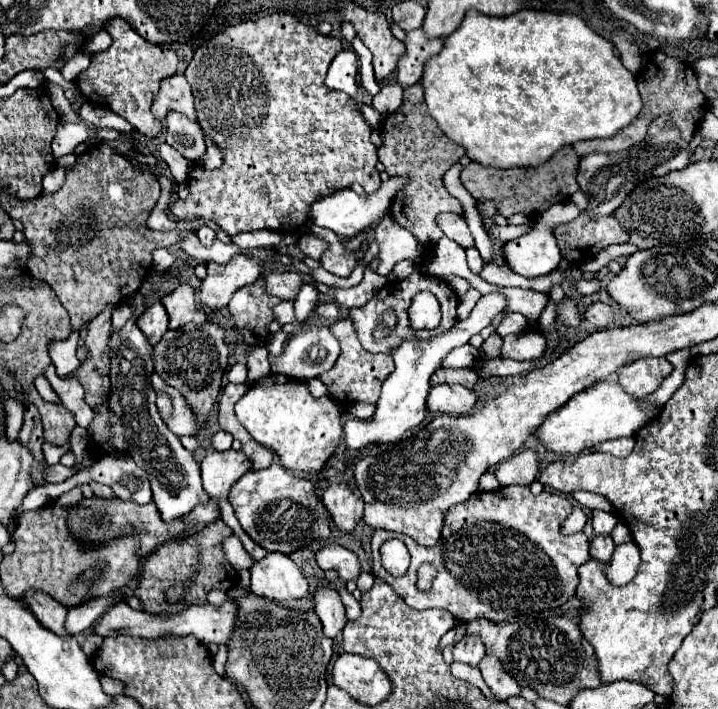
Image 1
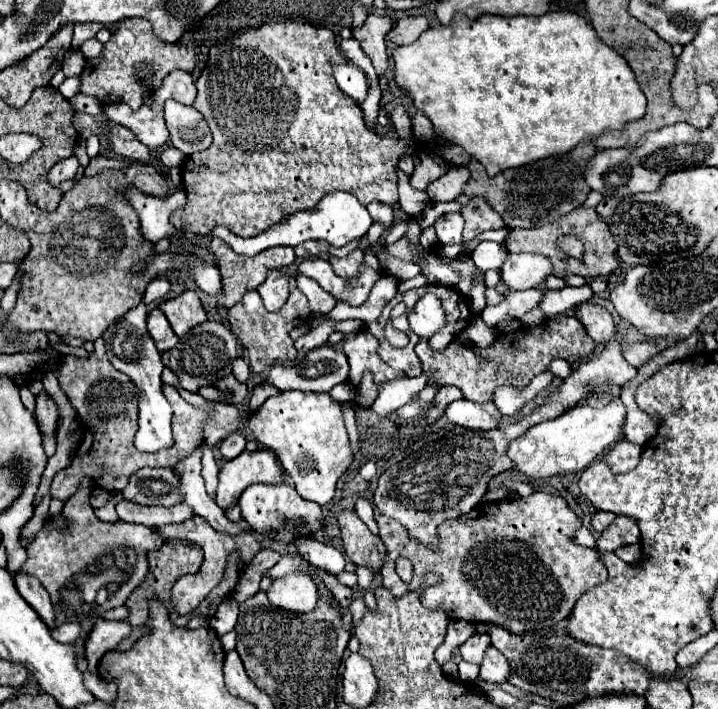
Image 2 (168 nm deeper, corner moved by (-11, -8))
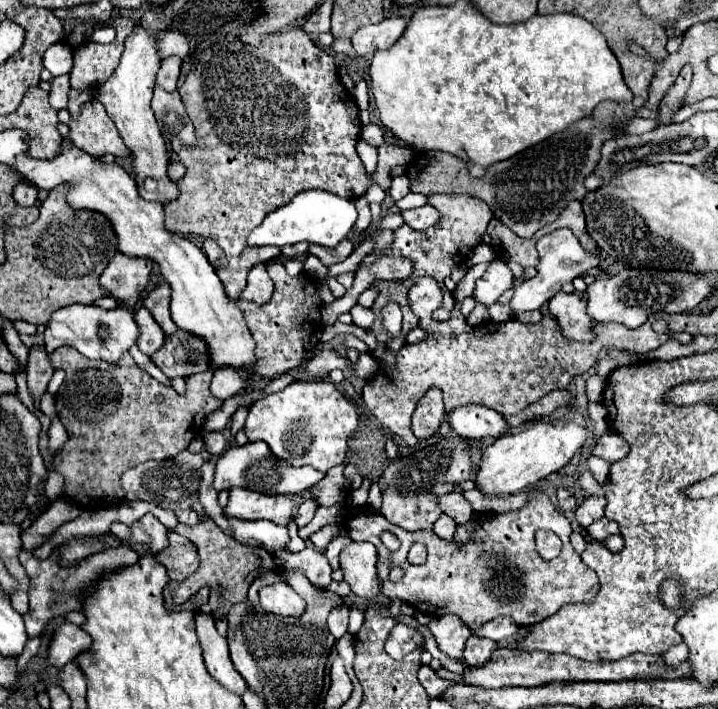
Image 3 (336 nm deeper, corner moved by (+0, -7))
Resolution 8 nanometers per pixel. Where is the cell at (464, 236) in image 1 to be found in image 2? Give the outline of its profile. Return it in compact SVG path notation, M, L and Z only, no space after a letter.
M446 213L436 221L438 241L444 245L462 245L464 219L460 213Z

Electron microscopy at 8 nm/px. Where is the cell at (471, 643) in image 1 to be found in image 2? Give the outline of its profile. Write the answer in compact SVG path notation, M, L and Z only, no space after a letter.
M488 633L472 635L464 645L460 645L460 655L464 661L478 665L480 661L484 661L488 647L490 647L490 635Z

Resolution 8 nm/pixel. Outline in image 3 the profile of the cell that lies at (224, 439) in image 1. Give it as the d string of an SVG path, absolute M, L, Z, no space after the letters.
M223 432L203 434L203 440L205 440L205 450L207 450L209 454L215 454L215 456L219 456L219 454L225 450L225 446L227 446Z

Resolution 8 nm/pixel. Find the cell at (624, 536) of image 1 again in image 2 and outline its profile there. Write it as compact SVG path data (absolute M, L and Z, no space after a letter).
M624 545L616 551L616 555L628 565L636 565L642 559L642 549L640 549L640 545Z

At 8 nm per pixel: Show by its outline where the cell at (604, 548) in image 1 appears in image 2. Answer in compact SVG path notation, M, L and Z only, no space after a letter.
M612 523L606 531L604 531L604 535L600 535L598 537L598 541L596 541L596 547L598 547L598 551L602 551L602 553L614 553L618 547L622 547L624 545L624 539L620 537L620 529Z

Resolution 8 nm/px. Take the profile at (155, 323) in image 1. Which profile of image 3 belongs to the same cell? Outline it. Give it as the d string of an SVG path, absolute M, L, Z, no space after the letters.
M139 308L135 312L135 324L139 328L139 336L137 336L137 346L143 354L151 356L159 346L163 346L165 340L165 332L161 330L161 326L153 320L153 316L149 314L147 308Z

